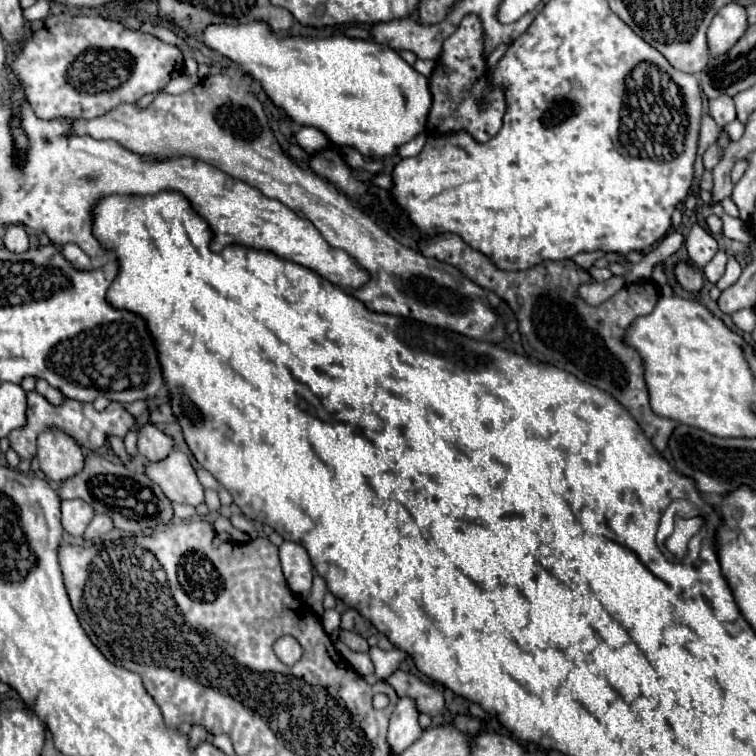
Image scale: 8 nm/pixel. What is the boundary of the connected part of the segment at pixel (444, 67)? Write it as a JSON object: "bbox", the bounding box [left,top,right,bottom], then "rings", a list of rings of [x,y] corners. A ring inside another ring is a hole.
{"bbox":[428,15,504,143],"rings":[[[468,15],[454,35],[444,41],[444,51],[438,59],[438,65],[430,77],[430,91],[432,91],[432,109],[428,115],[428,133],[440,135],[448,131],[466,129],[474,135],[476,141],[484,143],[498,133],[502,127],[504,115],[504,93],[500,89],[490,89],[486,69],[484,69],[484,55],[482,55],[482,27],[476,15]],[[478,99],[486,101],[486,107],[478,107]]]}

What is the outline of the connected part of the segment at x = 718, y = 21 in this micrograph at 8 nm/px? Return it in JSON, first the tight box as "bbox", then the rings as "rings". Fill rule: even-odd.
{"bbox":[708,3,746,57],"rings":[[[728,3],[722,7],[708,27],[708,51],[710,57],[720,57],[728,53],[736,41],[744,35],[746,23],[746,9],[738,3]]]}

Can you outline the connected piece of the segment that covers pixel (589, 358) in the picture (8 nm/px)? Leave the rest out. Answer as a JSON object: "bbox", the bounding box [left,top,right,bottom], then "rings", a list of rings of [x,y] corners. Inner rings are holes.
{"bbox":[420,235,676,451],"rings":[[[436,235],[432,239],[422,239],[420,251],[424,257],[434,257],[438,261],[454,265],[462,275],[502,297],[512,307],[518,319],[518,331],[528,355],[544,363],[552,363],[560,369],[572,371],[572,375],[576,375],[578,379],[612,393],[640,423],[642,431],[648,435],[654,447],[658,451],[666,449],[676,423],[672,419],[658,417],[650,409],[648,389],[644,381],[644,361],[640,353],[624,341],[630,325],[638,317],[648,315],[658,303],[660,289],[654,281],[628,283],[626,289],[618,291],[608,301],[600,305],[588,305],[580,297],[578,287],[584,283],[592,283],[594,279],[572,259],[544,261],[526,271],[500,271],[486,255],[466,245],[458,235]]]}

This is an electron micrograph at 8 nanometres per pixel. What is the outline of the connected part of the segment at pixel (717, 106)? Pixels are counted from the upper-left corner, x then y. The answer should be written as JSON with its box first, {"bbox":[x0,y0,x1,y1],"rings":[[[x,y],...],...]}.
{"bbox":[710,95,736,125],"rings":[[[720,95],[720,99],[710,101],[710,115],[718,125],[728,125],[736,119],[736,107],[730,95]]]}

